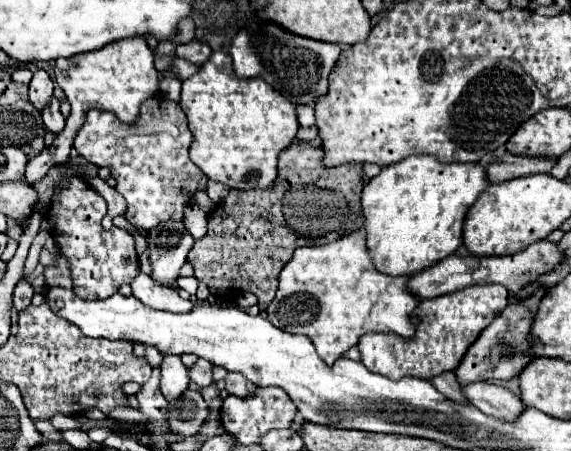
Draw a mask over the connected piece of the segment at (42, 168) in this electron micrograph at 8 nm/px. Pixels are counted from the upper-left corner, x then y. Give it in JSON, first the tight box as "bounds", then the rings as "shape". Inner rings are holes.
{"bounds":[24,37,160,181],"shape":[[[144,37],[120,39],[118,43],[110,43],[102,49],[90,51],[86,55],[56,59],[54,75],[72,105],[72,113],[66,119],[66,129],[62,131],[62,135],[58,135],[54,139],[54,145],[50,149],[44,149],[40,155],[36,155],[28,161],[26,175],[24,175],[26,181],[40,181],[48,173],[48,169],[54,165],[54,161],[56,163],[68,161],[70,149],[72,149],[72,139],[78,133],[78,129],[82,127],[82,121],[84,121],[84,115],[88,109],[104,109],[104,111],[114,113],[120,121],[132,123],[134,119],[138,119],[140,105],[146,99],[154,97],[158,93],[158,85],[160,85],[160,77],[154,67],[154,53],[150,51]]]}

